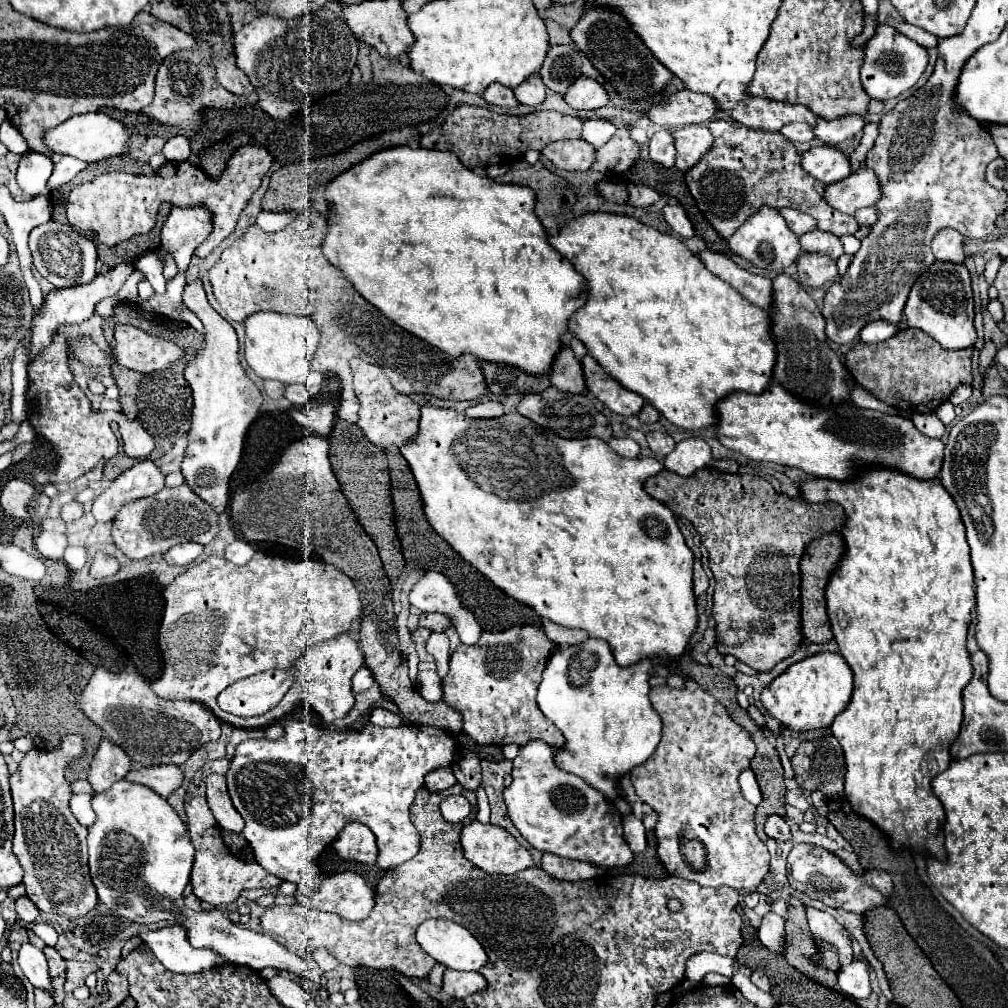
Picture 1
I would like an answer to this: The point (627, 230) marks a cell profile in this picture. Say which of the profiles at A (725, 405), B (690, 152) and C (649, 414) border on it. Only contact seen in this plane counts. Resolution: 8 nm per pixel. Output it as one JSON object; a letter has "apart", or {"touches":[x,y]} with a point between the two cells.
{"A":{"touches":[731,393]},"B":"apart","C":{"touches":[655,408]}}

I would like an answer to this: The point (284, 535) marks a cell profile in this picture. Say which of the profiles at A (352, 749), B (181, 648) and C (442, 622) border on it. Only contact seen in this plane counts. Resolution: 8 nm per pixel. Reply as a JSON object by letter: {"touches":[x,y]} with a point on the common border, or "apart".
{"A":{"touches":[436,726]},"B":{"touches":[347,577]},"C":"apart"}

